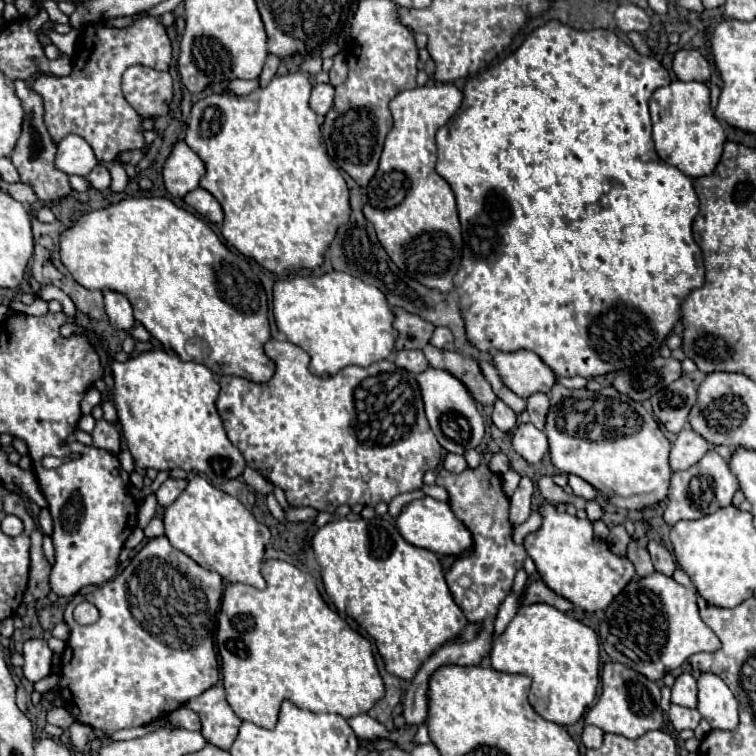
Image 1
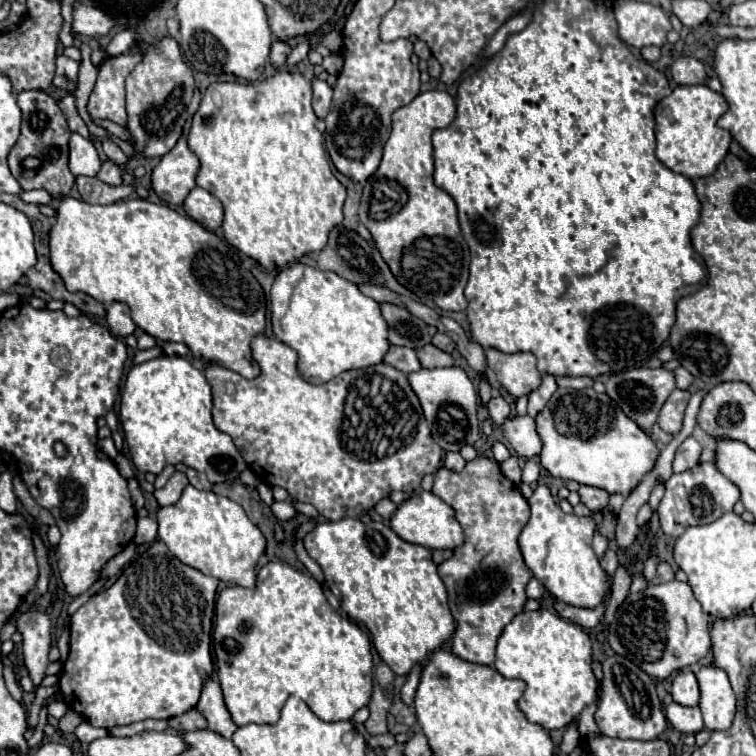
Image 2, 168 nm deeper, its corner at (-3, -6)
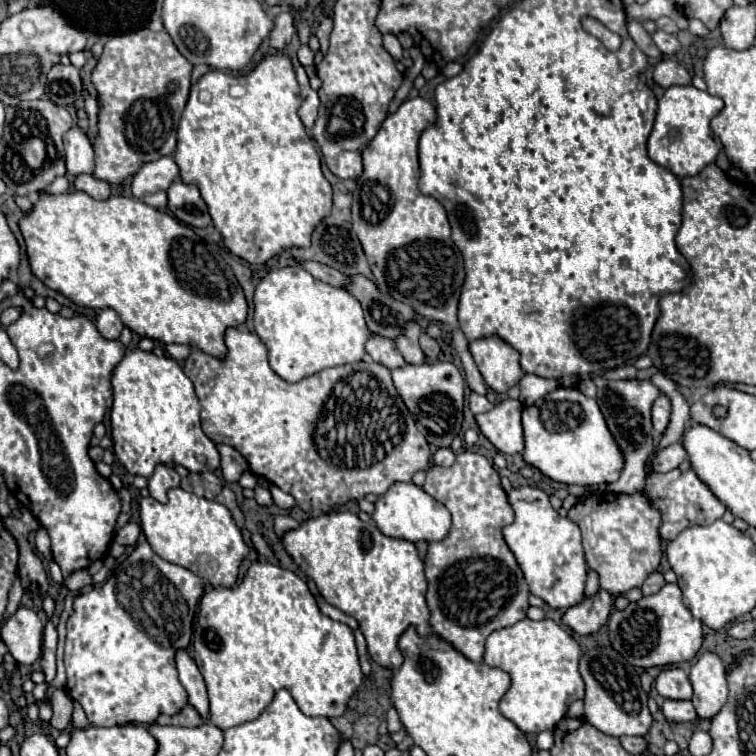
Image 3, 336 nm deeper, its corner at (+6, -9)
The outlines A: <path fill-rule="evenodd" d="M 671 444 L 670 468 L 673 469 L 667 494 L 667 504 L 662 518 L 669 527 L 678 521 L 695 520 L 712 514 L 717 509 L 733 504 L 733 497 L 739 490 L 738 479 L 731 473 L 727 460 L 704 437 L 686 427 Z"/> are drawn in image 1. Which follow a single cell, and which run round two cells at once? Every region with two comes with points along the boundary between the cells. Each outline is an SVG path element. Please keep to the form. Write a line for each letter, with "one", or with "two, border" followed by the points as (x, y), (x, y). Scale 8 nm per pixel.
A: two, border (711, 448), (694, 464), (685, 469), (673, 471)

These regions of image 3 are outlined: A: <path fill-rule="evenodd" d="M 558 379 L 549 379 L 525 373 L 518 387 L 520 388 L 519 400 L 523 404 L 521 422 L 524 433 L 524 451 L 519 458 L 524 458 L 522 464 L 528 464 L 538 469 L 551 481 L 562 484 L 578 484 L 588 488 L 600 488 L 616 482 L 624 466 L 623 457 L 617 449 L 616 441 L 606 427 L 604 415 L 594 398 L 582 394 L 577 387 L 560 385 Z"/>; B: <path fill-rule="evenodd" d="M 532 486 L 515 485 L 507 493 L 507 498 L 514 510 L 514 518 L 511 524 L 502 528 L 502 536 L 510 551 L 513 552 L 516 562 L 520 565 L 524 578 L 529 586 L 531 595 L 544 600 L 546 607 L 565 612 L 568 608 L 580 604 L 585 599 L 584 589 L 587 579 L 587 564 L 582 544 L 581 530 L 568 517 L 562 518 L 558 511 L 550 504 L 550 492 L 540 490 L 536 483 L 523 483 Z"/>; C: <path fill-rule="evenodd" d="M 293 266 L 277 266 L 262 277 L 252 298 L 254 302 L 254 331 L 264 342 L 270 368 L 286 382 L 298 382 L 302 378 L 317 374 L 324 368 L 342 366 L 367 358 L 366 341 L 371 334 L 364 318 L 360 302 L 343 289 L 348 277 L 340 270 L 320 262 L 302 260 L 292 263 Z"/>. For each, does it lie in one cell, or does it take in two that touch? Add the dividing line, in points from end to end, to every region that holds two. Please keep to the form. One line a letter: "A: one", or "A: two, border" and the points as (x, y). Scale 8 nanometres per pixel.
A: two, border (561, 385), (536, 399), (529, 406), (525, 405), (523, 407)
B: one
C: two, border (294, 263), (301, 265), (316, 278), (331, 285), (342, 287)

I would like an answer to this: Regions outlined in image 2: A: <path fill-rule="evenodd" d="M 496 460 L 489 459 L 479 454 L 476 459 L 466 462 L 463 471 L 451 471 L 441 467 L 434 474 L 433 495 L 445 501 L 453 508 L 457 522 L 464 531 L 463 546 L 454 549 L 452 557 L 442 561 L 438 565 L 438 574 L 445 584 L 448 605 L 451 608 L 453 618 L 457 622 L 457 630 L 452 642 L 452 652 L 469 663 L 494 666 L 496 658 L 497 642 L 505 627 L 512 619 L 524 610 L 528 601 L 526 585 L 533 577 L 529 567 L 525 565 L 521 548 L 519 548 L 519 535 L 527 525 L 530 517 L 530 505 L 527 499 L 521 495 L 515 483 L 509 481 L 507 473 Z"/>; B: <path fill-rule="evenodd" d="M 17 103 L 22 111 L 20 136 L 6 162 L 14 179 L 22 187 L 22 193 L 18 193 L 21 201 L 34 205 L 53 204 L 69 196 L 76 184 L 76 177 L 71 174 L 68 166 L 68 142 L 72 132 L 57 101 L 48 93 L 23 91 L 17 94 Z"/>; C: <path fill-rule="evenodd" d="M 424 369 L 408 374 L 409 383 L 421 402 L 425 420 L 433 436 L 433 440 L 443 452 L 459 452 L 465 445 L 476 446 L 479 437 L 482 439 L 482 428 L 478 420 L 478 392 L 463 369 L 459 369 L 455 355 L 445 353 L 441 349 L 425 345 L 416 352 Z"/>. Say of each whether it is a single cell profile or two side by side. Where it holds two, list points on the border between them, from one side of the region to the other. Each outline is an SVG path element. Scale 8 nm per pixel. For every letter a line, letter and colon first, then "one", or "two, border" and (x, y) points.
A: one
B: two, border (22, 190), (44, 189), (54, 201)
C: two, border (458, 364), (446, 367), (424, 368)

